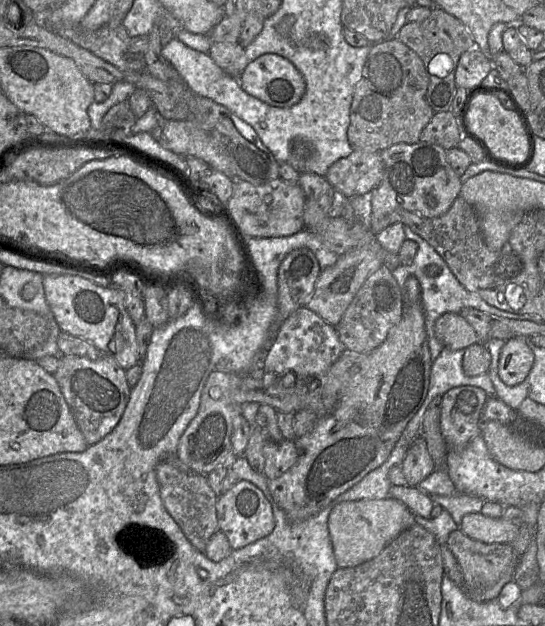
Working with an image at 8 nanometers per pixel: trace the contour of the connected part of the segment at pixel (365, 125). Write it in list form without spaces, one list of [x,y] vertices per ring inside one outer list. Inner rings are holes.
[[[398,38],[373,44],[355,86],[348,141],[353,150],[380,153],[397,143],[414,144],[435,112],[426,101],[428,76],[421,58]]]

